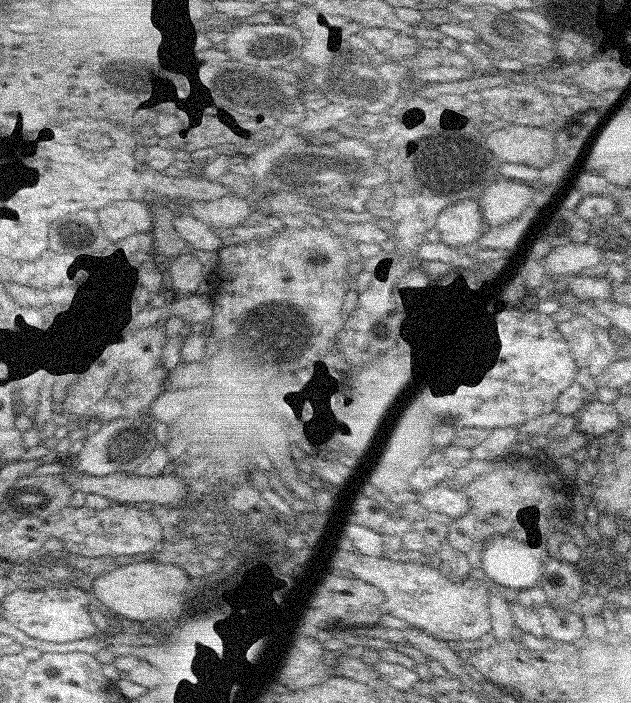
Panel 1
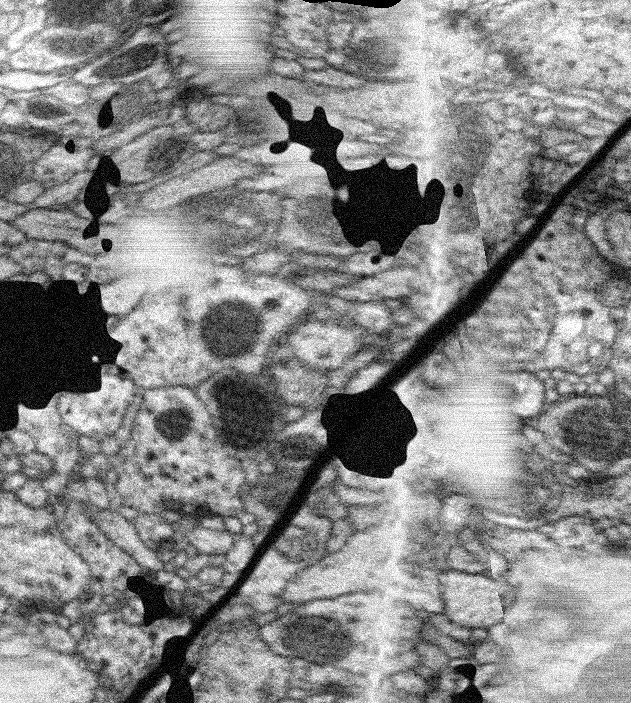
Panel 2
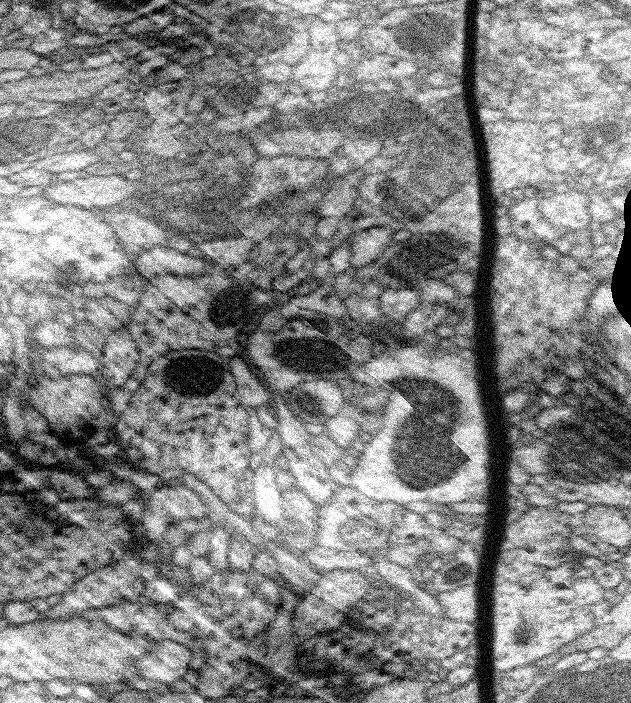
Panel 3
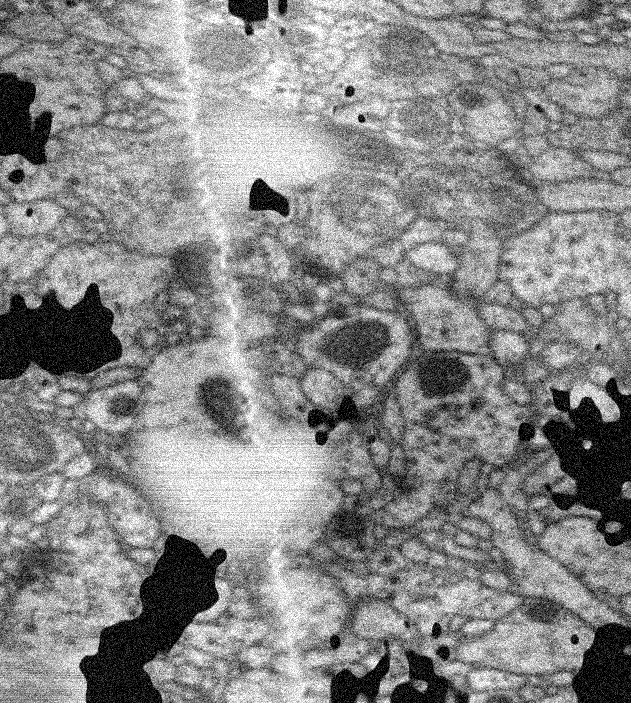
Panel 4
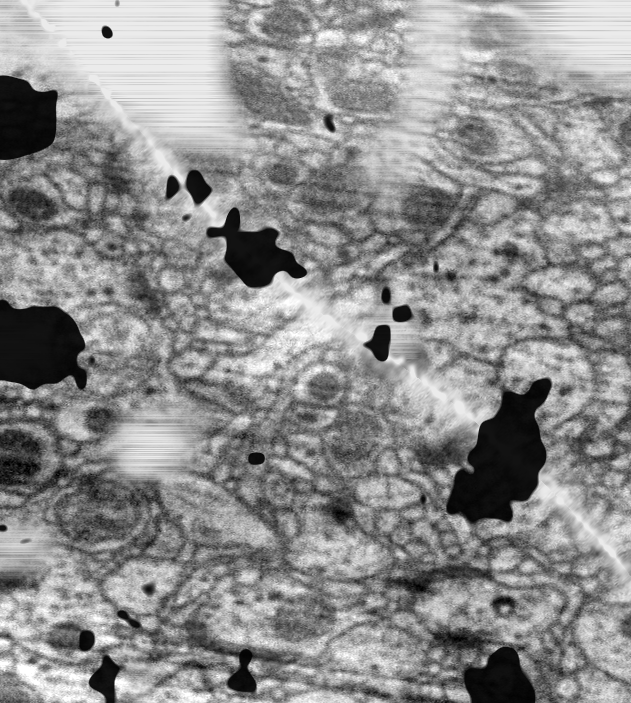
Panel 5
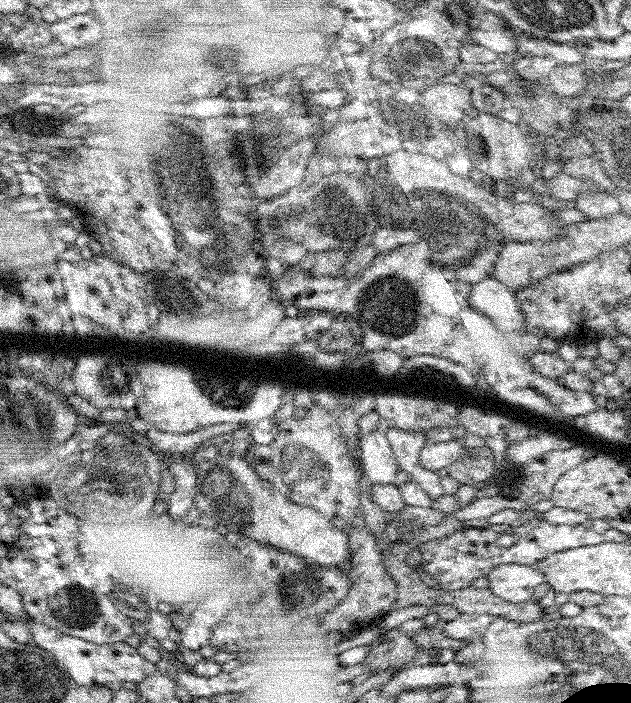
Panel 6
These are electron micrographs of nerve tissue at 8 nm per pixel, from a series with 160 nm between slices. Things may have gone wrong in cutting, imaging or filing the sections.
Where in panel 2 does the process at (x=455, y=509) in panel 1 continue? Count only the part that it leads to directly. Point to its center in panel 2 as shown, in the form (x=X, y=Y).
(x=120, y=531)

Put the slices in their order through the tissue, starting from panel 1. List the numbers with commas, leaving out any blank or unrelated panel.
1, 5, 2, 6, 3, 4

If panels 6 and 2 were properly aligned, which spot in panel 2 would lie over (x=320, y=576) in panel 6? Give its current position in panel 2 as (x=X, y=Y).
(x=296, y=625)

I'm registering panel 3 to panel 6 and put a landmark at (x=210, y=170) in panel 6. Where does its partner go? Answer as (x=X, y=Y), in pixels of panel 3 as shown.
(x=418, y=133)

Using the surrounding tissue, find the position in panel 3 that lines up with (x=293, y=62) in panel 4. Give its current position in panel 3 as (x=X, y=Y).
(x=364, y=38)

